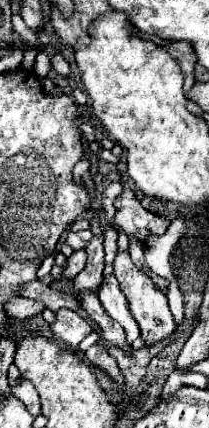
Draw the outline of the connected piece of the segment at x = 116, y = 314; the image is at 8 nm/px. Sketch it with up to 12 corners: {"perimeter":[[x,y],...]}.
{"perimeter":[[114,274],[106,276],[98,298],[128,342],[140,336]]}

